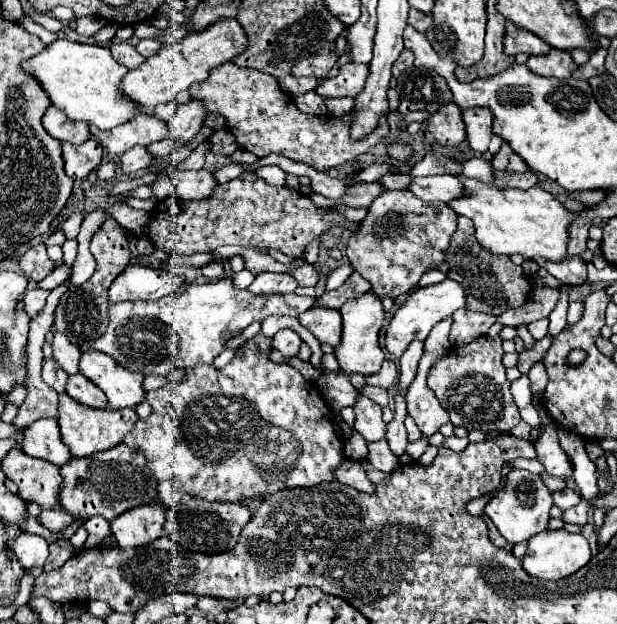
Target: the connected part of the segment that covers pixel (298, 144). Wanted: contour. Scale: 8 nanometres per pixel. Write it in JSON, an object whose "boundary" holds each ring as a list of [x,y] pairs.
{"boundary":[[[223,63],[209,71],[209,77],[203,83],[195,83],[189,87],[191,99],[203,103],[203,107],[211,113],[219,113],[227,119],[227,129],[235,135],[239,147],[255,153],[257,157],[265,157],[269,153],[281,153],[293,161],[303,161],[317,171],[329,171],[331,167],[339,167],[345,161],[355,159],[361,153],[367,153],[375,143],[389,135],[389,125],[381,119],[379,127],[359,143],[349,137],[351,115],[345,117],[309,117],[301,113],[293,99],[287,97],[279,89],[275,77],[259,73],[255,69],[241,69],[233,63]]]}

